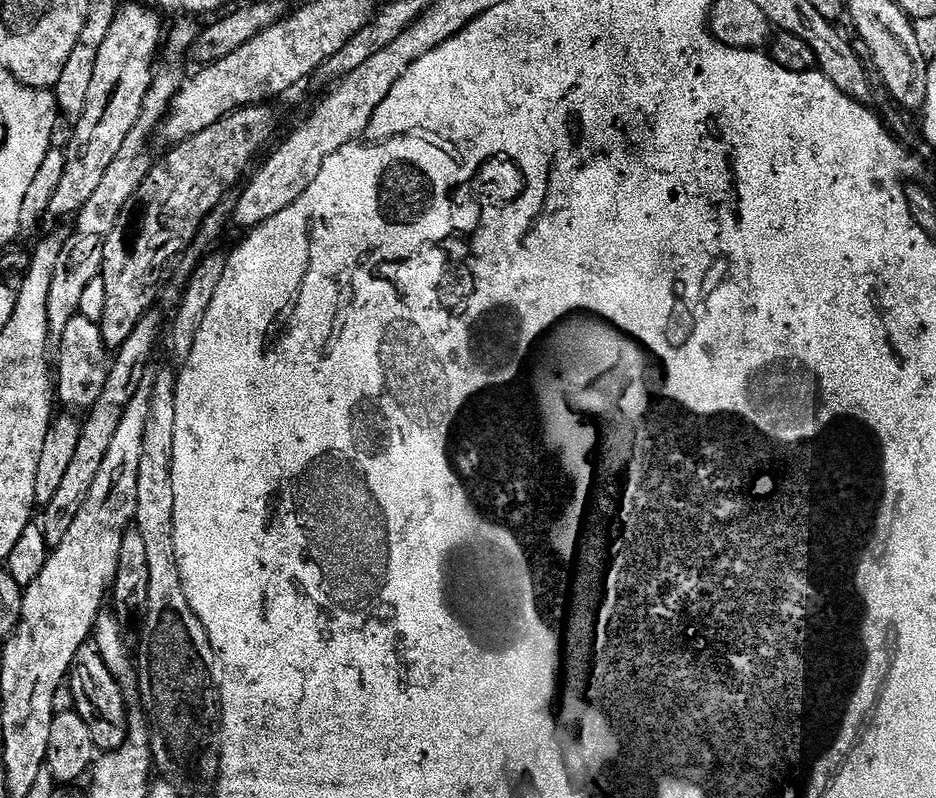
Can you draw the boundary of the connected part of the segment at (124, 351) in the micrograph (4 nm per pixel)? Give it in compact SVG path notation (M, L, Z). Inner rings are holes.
M152 307L138 322L138 326L134 326L134 334L130 334L130 338L126 338L124 345L115 353L108 369L106 386L102 386L98 402L94 402L91 408L87 409L85 416L88 417L83 417L78 450L74 450L74 459L70 461L70 467L67 468L58 491L54 493L54 498L50 498L50 502L43 505L44 517L41 519L39 517L38 525L44 532L49 549L55 550L62 542L62 538L66 538L66 530L70 530L82 502L86 502L86 494L90 494L90 486L94 486L94 474L98 474L102 458L106 458L106 450L110 450L110 441L114 438L114 434L118 434L118 424L122 421L124 408L130 404L131 398L138 390L141 378L149 367L148 359L152 356L152 347L159 338L161 341L165 324L166 316L164 320L159 307Z

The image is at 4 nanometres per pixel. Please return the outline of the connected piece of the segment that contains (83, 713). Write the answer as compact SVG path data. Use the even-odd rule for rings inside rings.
M94 642L83 644L72 663L70 684L72 680L72 700L74 711L90 726L90 738L94 738L101 753L113 752L124 744L128 737L129 709L124 709L122 685L106 666L98 646Z

